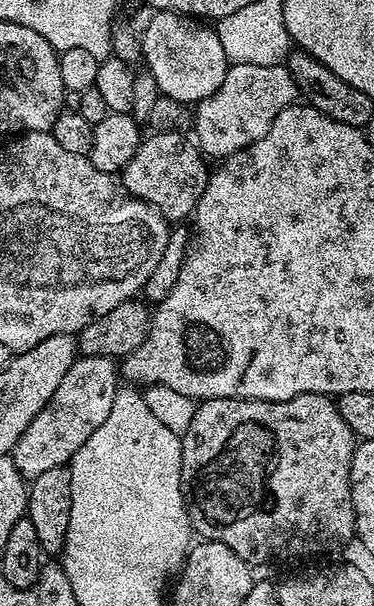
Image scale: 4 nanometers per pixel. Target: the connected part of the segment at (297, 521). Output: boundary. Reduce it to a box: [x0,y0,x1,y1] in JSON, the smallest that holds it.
[181,394,357,564]

